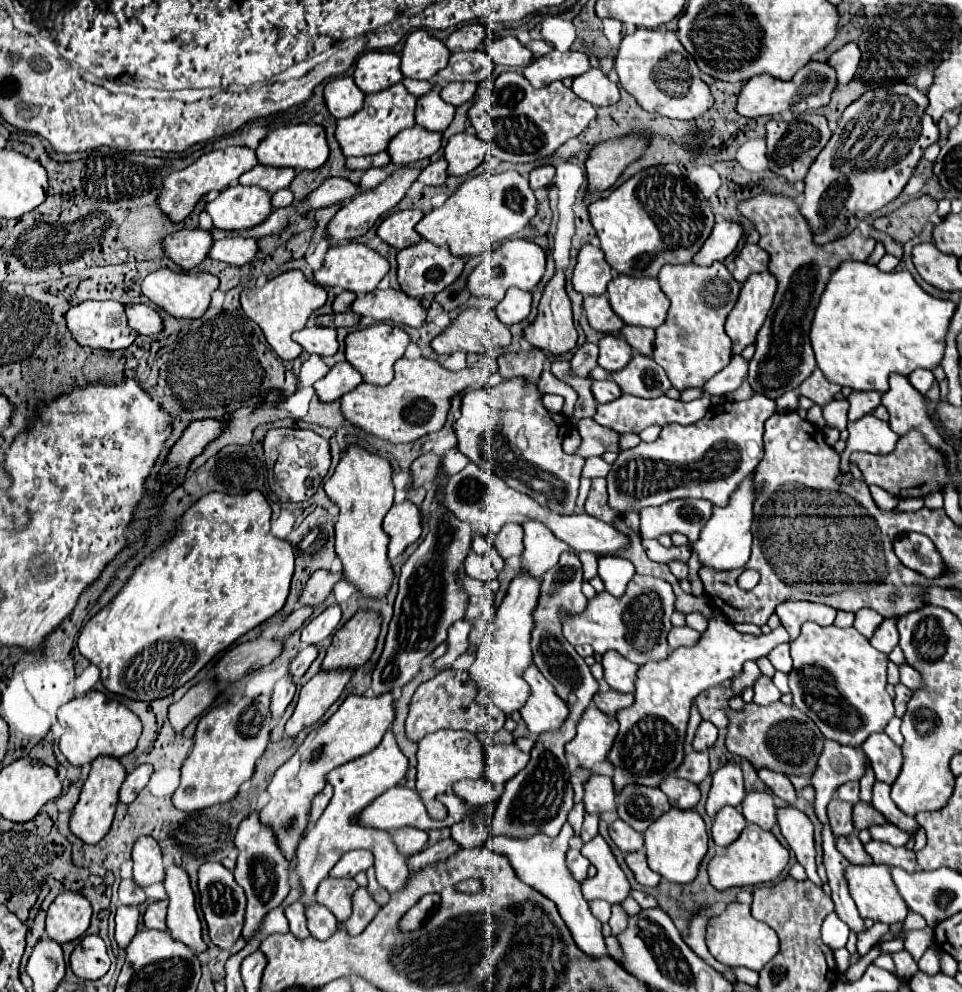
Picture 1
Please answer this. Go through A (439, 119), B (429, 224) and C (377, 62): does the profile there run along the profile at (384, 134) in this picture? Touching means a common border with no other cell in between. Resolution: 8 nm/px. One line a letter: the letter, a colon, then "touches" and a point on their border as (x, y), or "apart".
A: touches (414, 111)
B: apart
C: touches (384, 88)

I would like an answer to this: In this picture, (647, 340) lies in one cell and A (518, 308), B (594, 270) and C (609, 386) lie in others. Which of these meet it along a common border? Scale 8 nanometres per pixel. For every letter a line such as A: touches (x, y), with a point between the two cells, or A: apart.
A: apart
B: apart
C: apart

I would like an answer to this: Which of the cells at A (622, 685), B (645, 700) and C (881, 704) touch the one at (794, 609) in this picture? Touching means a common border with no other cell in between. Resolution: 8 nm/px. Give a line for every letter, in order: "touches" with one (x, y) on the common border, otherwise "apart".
A: apart
B: touches (786, 630)
C: touches (813, 622)

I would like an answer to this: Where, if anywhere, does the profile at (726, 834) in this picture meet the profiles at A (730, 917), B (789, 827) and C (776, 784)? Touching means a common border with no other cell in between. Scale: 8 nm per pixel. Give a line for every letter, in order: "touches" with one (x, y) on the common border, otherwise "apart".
A: apart
B: apart
C: apart

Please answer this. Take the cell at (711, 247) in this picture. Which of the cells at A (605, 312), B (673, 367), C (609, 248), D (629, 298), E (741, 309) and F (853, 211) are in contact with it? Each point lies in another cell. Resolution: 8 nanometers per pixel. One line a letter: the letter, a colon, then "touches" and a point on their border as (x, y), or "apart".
A: apart
B: touches (707, 265)
C: touches (705, 241)
D: apart
E: apart
F: apart

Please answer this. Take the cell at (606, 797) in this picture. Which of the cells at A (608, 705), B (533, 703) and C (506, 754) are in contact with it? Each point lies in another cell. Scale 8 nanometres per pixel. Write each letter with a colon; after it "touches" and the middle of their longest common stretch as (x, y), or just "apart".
A: apart
B: apart
C: apart

